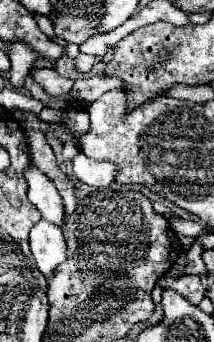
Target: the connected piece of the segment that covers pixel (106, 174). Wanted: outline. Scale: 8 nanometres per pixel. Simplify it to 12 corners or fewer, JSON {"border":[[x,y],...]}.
{"border":[[73,158],[73,172],[89,186],[107,188],[115,180],[113,162]]}

